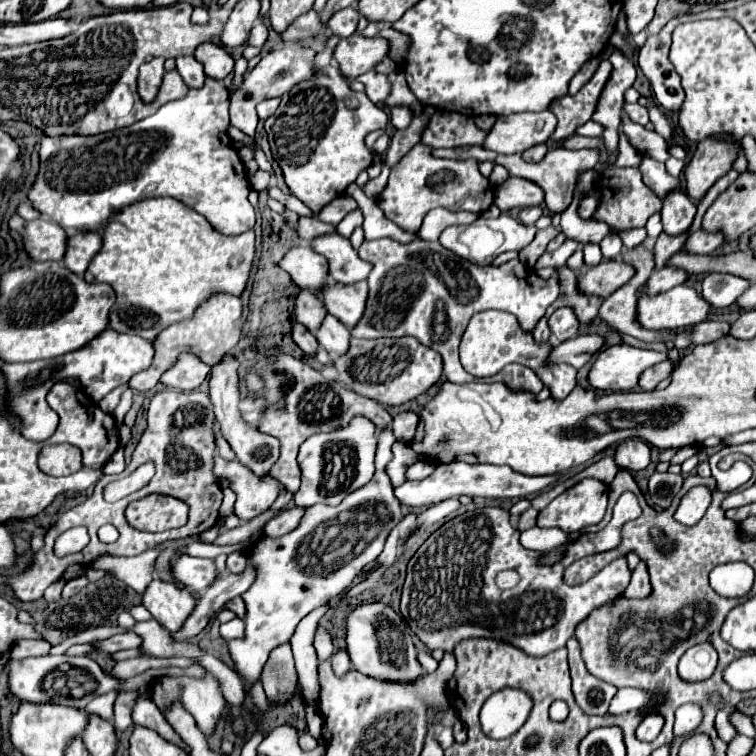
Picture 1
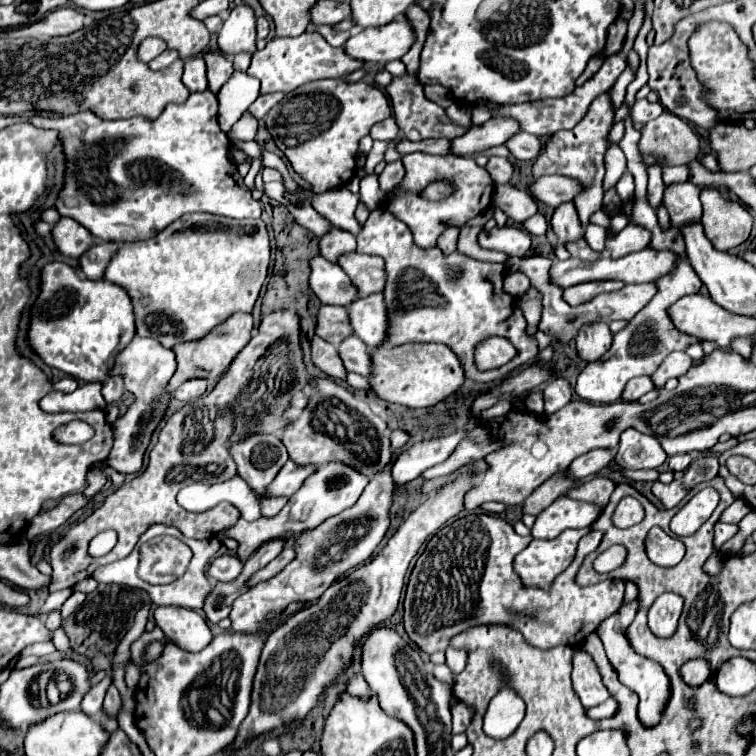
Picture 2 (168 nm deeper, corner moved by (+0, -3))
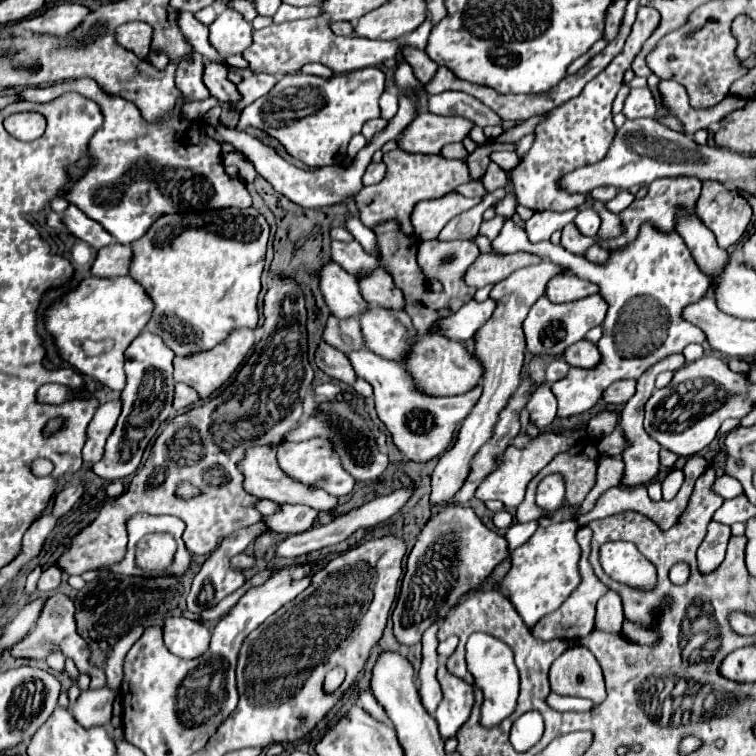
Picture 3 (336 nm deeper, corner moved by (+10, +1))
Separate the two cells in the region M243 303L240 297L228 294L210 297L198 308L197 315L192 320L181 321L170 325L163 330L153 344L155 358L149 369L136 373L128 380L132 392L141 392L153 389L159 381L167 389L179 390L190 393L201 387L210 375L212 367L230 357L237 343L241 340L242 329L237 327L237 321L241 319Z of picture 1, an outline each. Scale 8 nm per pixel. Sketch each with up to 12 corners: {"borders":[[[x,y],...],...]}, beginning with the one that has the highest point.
{"borders":[[[210,297],[192,320],[163,330],[149,369],[128,380],[153,389],[182,353],[213,367],[241,340],[240,297]],[[194,353],[179,356],[160,381],[190,393],[212,368]]]}

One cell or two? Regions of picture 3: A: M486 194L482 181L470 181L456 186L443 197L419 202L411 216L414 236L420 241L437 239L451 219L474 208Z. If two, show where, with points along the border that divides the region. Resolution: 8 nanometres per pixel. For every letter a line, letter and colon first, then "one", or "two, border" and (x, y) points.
A: two, border (453, 191), (466, 196), (478, 196), (480, 198)

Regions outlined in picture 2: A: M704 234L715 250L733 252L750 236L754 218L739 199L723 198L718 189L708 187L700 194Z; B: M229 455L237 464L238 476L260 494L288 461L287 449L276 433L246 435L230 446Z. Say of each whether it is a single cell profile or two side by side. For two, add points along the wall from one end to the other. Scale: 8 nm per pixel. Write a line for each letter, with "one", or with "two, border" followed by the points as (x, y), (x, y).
A: one
B: one

